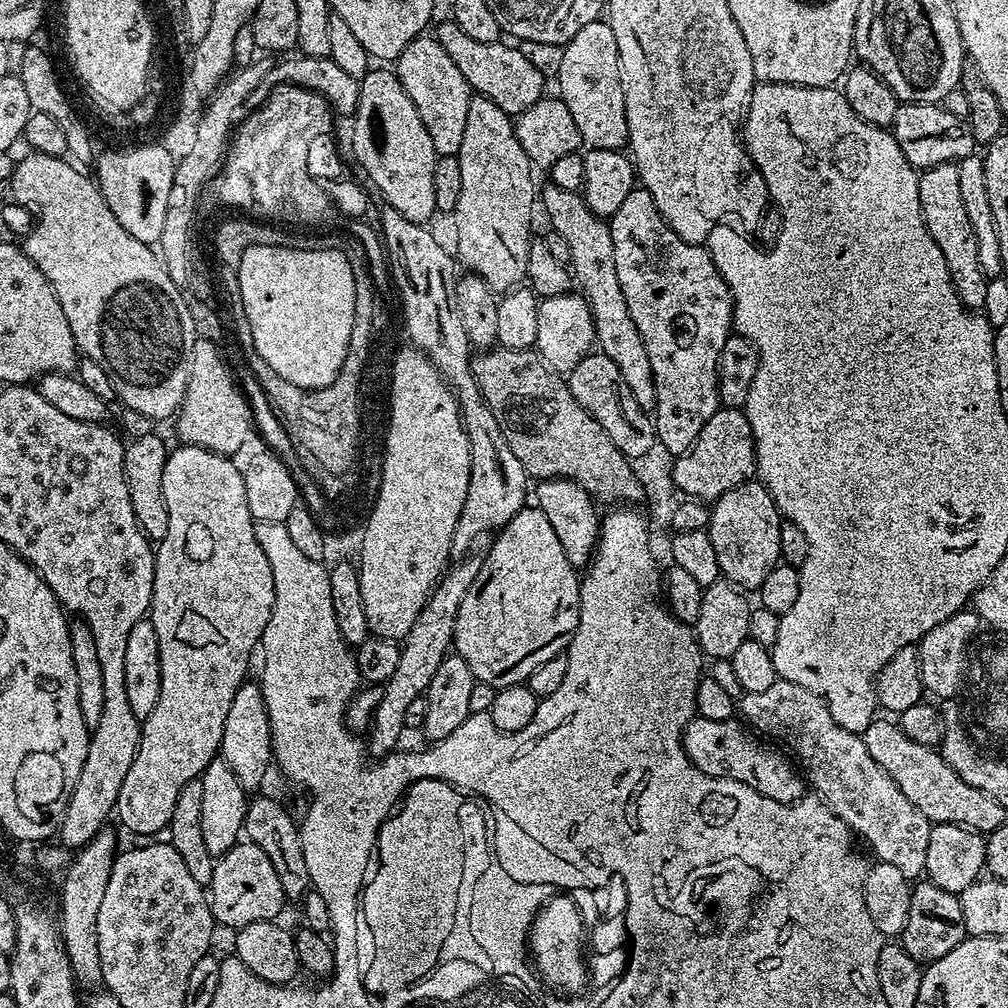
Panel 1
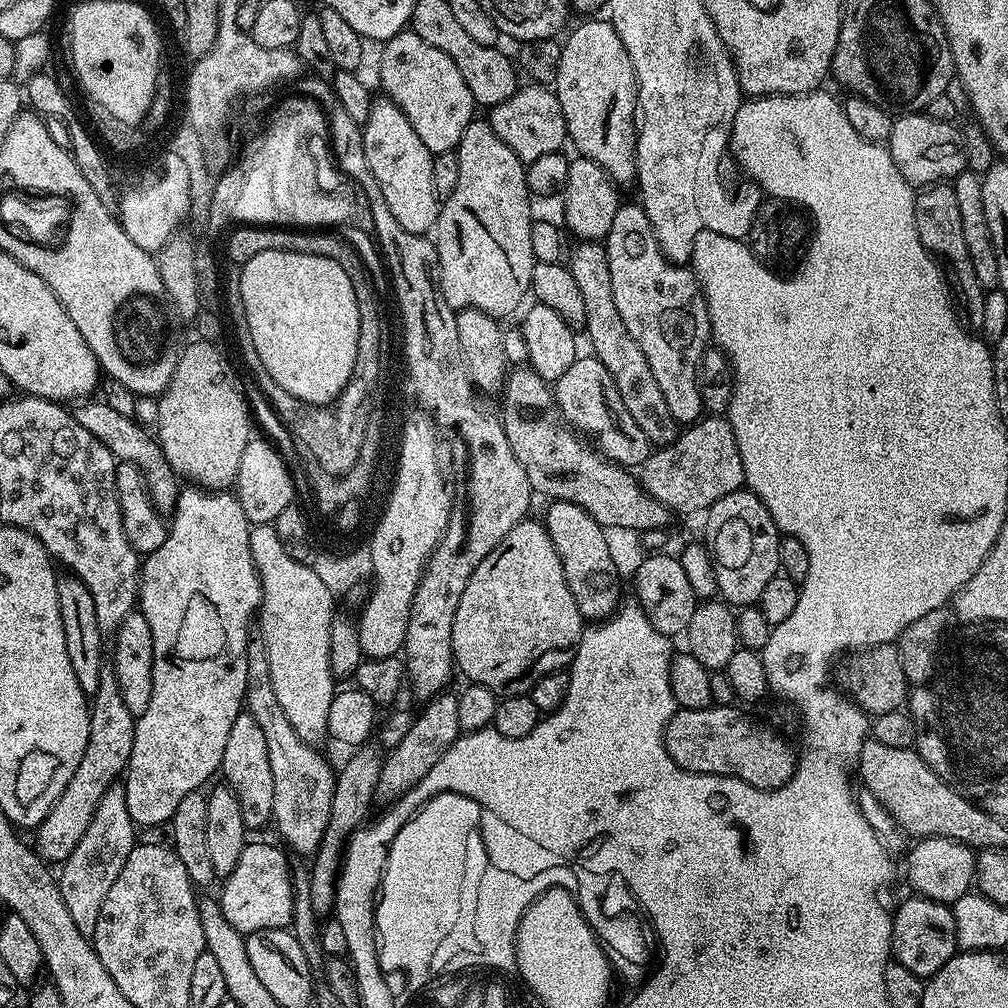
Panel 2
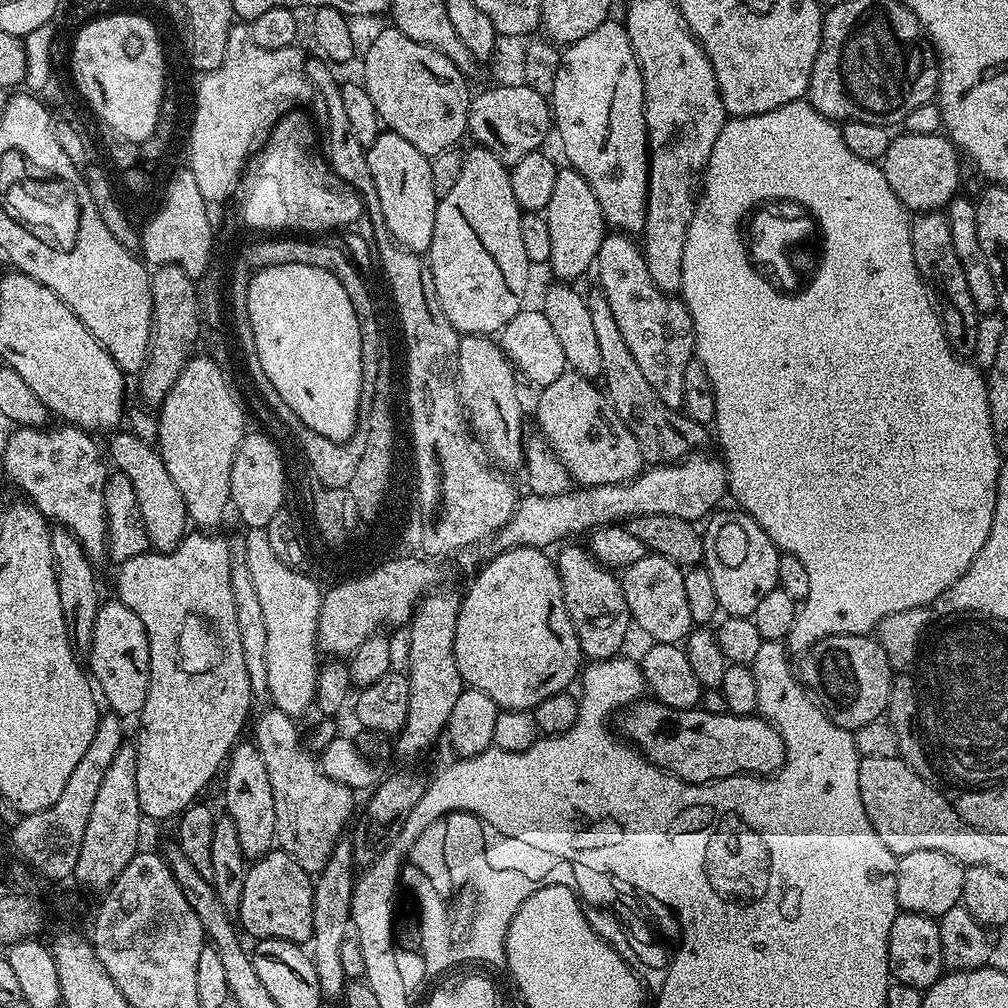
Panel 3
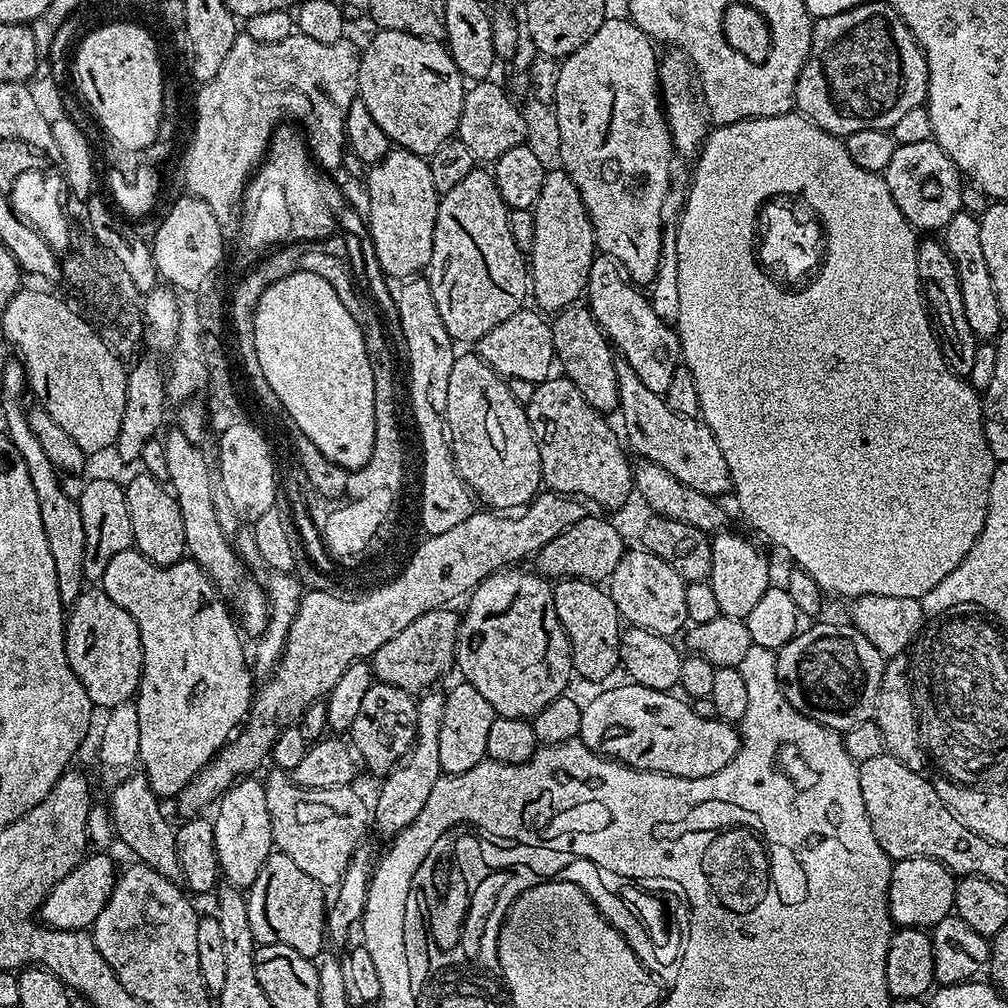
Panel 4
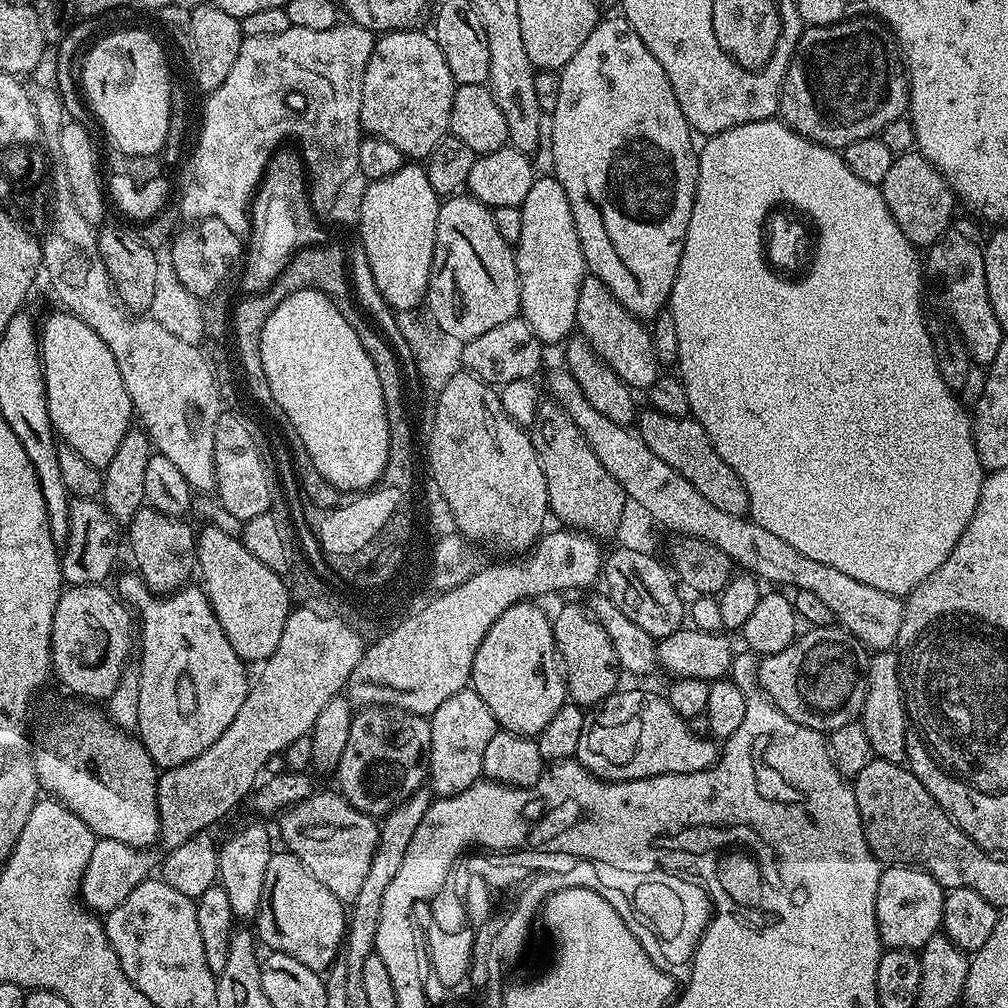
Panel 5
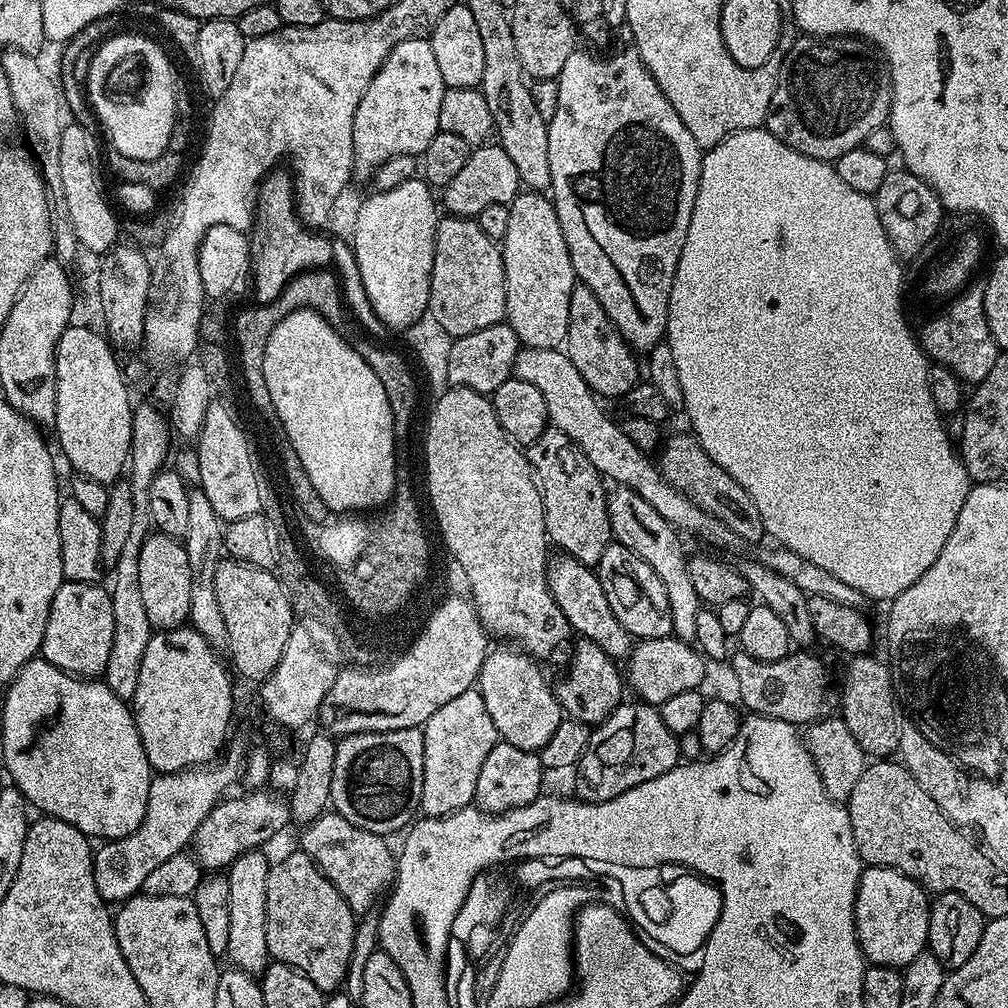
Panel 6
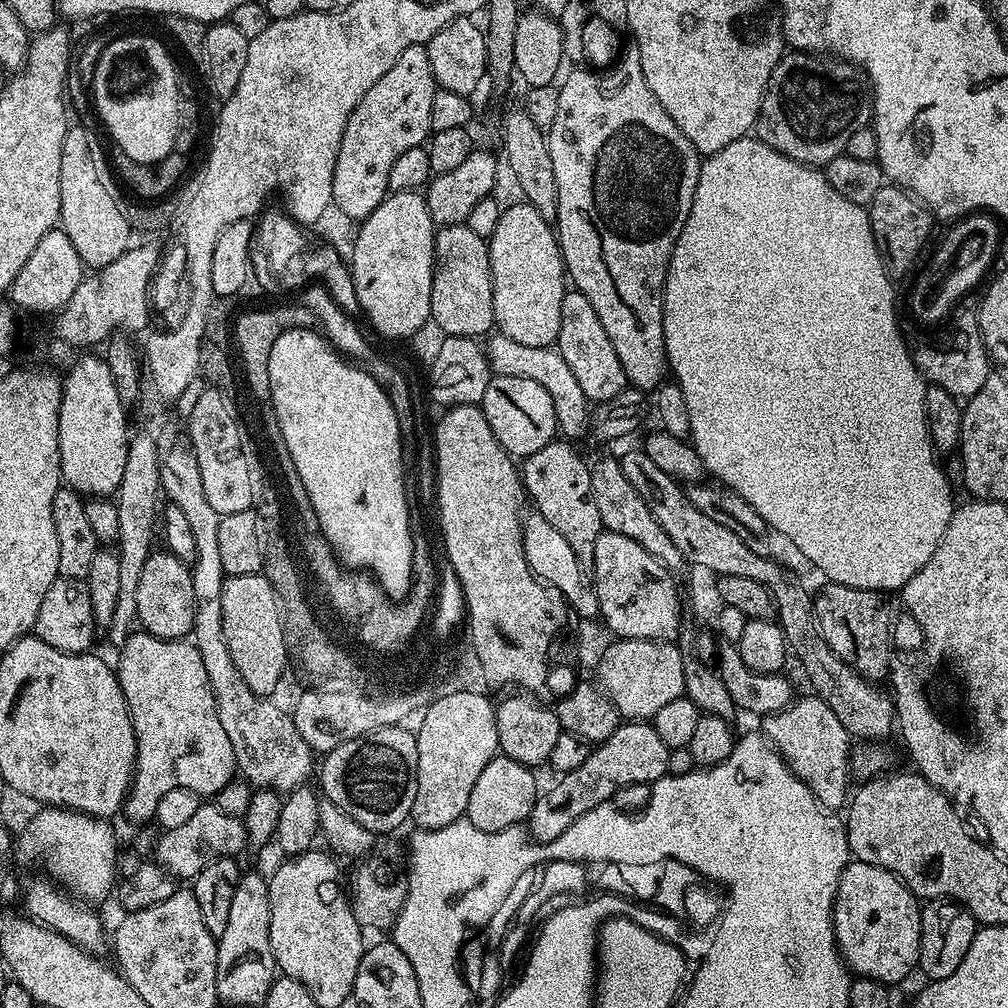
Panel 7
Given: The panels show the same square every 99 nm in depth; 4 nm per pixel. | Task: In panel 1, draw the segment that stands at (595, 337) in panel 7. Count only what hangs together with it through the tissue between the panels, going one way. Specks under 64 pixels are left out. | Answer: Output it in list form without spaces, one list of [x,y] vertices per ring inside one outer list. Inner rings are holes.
[[[637,186],[626,194],[622,206],[610,217],[610,227],[612,230],[612,241],[614,242],[614,270],[618,270],[618,286],[622,286],[622,298],[626,298],[626,310],[630,310],[630,318],[634,318],[634,326],[642,338],[642,346],[646,346],[646,354],[650,358],[650,370],[654,374],[654,394],[656,395],[656,407],[654,409],[654,423],[656,425],[656,439],[664,446],[674,458],[683,456],[690,450],[690,446],[702,434],[702,426],[710,422],[713,414],[721,408],[720,391],[716,385],[716,367],[718,358],[722,354],[722,346],[726,346],[726,338],[733,335],[732,326],[732,295],[728,293],[726,282],[722,274],[714,266],[710,258],[707,247],[704,244],[687,244],[670,230],[670,226],[658,214],[658,206],[654,206],[654,198],[642,186]]]

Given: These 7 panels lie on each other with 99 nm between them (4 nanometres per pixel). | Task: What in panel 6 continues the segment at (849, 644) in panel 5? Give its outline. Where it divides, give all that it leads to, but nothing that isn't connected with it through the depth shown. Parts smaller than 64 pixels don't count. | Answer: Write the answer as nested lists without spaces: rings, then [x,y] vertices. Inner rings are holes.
[[[742,650],[731,653],[732,676],[736,679],[736,688],[740,691],[739,703],[749,713],[757,716],[778,718],[787,724],[807,726],[817,720],[833,715],[834,692],[832,680],[828,677],[828,668],[815,656],[812,650],[792,650],[787,656],[774,662],[755,660]]]

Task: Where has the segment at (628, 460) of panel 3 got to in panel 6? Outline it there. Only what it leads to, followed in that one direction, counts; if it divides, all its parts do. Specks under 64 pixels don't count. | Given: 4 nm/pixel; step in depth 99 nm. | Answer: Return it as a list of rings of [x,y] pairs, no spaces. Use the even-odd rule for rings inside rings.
[[[551,426],[545,428],[533,444],[527,445],[526,455],[540,485],[549,541],[555,547],[557,544],[561,553],[572,556],[578,562],[599,565],[602,554],[614,540],[607,516],[605,477],[576,444],[562,434],[562,430]]]

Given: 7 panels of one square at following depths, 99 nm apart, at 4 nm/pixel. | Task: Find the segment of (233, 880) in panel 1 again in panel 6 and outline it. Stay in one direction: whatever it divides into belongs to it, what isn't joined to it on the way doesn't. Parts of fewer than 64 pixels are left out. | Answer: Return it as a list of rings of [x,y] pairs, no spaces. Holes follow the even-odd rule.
[[[293,850],[289,856],[284,856],[280,861],[273,863],[268,869],[266,878],[266,946],[268,955],[273,961],[289,964],[296,968],[318,990],[325,994],[331,994],[343,985],[348,967],[350,966],[350,954],[354,950],[354,934],[356,933],[357,917],[350,910],[350,906],[338,894],[335,886],[322,874],[311,856],[306,853]]]

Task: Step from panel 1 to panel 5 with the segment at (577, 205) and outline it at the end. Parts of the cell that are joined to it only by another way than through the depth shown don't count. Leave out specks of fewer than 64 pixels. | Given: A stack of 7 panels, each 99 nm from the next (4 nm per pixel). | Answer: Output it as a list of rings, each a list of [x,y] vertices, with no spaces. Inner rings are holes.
[[[651,410],[641,411],[638,416],[638,435],[646,446],[650,446],[650,450],[654,450],[654,454],[658,454],[658,458],[662,458],[662,462],[666,462],[666,466],[670,466],[670,470],[678,470],[678,474],[682,474],[682,478],[686,478],[686,482],[690,482],[690,486],[694,486],[694,490],[706,498],[706,502],[718,506],[718,510],[726,510],[726,514],[749,515],[746,486],[742,486],[738,474],[734,474],[734,470],[722,462],[706,430],[696,420],[667,416]]]

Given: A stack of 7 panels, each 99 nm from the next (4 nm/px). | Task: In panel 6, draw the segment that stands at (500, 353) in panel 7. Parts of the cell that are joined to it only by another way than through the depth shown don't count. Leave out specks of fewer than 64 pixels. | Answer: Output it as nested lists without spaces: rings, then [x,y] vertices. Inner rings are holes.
[[[521,347],[518,358],[516,359],[515,379],[522,382],[530,382],[530,386],[535,386],[542,394],[542,398],[546,402],[546,410],[548,411],[549,425],[558,430],[562,430],[562,434],[566,434],[566,438],[570,438],[570,442],[574,442],[578,446],[578,450],[582,450],[582,454],[586,454],[586,458],[590,458],[590,462],[600,472],[600,475],[607,478],[613,485],[629,487],[634,493],[641,495],[666,520],[673,525],[677,532],[696,536],[705,536],[712,544],[721,544],[722,547],[728,548],[731,544],[737,543],[737,538],[730,530],[730,526],[726,526],[722,522],[718,522],[718,518],[714,518],[710,514],[706,514],[699,508],[693,500],[686,498],[686,494],[682,494],[674,485],[670,483],[666,477],[661,474],[659,467],[654,463],[653,457],[647,452],[638,450],[638,446],[634,446],[634,442],[630,442],[630,438],[626,438],[623,427],[619,423],[615,424],[610,417],[604,413],[601,401],[590,386],[586,386],[586,378],[582,378],[582,374],[578,374],[578,369],[574,367],[574,362],[570,362],[567,351],[560,348],[525,348]]]

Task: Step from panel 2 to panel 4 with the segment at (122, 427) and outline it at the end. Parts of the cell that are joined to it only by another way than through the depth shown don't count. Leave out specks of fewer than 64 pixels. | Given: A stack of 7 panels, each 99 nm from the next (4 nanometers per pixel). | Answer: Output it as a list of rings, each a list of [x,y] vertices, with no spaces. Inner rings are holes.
[[[147,474],[139,475],[132,481],[127,481],[124,490],[130,510],[130,526],[134,526],[132,542],[135,551],[142,553],[155,564],[177,564],[186,556],[182,534],[182,510],[175,495],[161,481]]]

